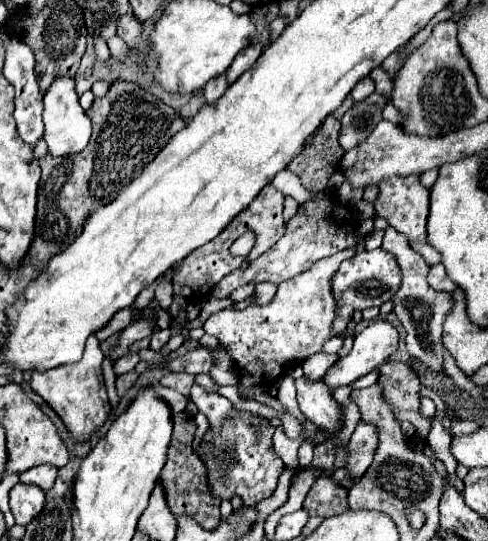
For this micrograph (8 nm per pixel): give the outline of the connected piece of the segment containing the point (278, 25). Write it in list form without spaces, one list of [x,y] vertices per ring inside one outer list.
[[[278,16],[271,22],[270,41],[267,45],[264,46],[264,48],[262,48],[262,52],[264,52],[264,50],[266,50],[275,41],[275,39],[282,33],[286,25],[287,25],[286,19],[282,18],[281,16]]]

